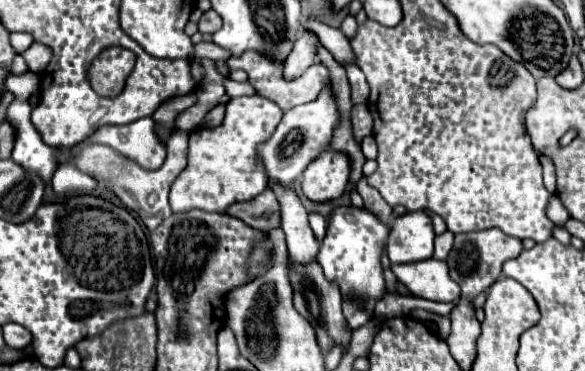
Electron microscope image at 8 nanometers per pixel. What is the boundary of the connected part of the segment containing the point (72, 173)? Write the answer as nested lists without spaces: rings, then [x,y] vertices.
[[[73,163],[59,165],[53,175],[53,189],[57,195],[67,193],[93,193],[97,182],[81,173]]]

